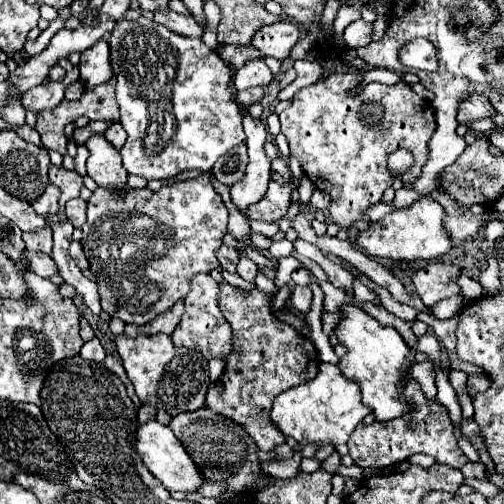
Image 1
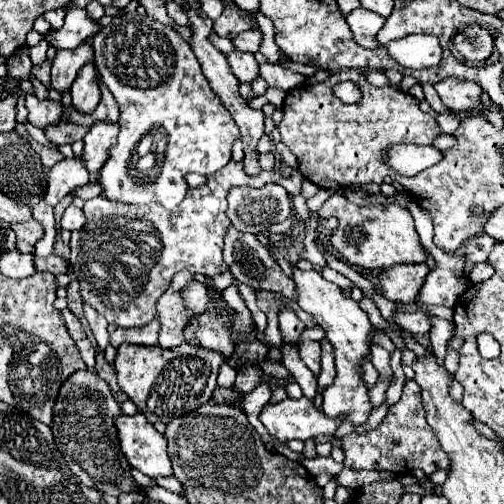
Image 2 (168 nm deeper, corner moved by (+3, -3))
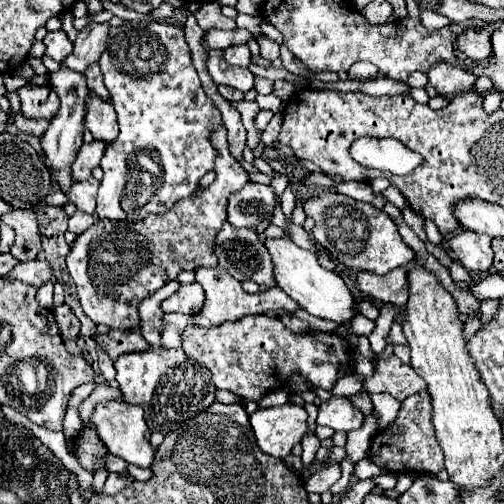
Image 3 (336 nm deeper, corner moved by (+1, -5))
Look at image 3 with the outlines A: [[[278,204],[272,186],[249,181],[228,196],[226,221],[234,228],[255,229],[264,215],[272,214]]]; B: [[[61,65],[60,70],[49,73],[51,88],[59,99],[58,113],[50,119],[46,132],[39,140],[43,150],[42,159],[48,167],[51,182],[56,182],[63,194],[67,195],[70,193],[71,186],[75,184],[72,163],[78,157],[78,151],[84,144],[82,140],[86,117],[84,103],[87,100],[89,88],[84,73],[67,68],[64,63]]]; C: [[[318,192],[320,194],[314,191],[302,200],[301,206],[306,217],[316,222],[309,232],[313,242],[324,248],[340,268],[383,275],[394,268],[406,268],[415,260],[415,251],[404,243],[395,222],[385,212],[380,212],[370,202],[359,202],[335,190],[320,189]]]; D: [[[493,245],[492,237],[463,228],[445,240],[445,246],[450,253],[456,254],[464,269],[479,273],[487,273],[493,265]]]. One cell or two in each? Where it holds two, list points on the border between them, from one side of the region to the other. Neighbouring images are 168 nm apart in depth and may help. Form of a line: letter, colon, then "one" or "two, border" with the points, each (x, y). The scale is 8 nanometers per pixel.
A: one
B: one
C: one
D: one

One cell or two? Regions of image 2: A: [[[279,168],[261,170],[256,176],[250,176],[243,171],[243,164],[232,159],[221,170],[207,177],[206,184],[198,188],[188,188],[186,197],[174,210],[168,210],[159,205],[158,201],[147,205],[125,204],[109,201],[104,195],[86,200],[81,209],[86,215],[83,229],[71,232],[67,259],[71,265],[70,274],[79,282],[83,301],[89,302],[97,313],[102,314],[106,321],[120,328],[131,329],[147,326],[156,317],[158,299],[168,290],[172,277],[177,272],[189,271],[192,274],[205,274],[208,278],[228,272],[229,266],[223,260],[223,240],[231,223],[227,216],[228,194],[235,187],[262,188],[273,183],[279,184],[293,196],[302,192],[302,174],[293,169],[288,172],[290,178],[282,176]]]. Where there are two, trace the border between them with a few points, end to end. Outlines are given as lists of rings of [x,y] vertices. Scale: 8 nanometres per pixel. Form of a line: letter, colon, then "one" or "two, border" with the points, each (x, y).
A: one

